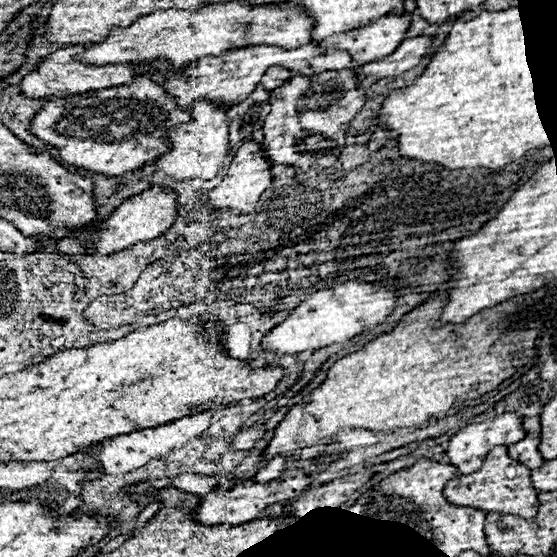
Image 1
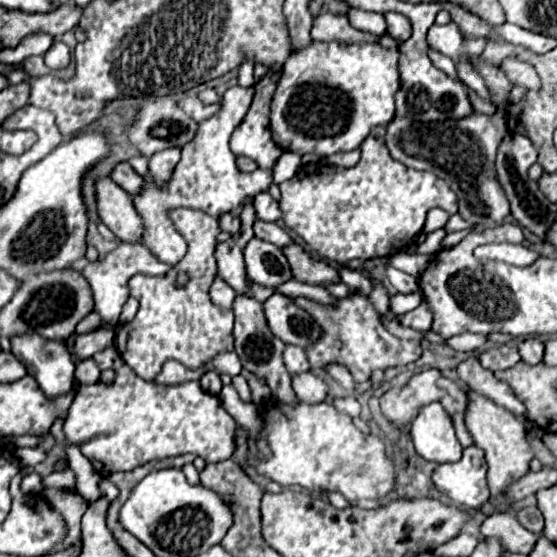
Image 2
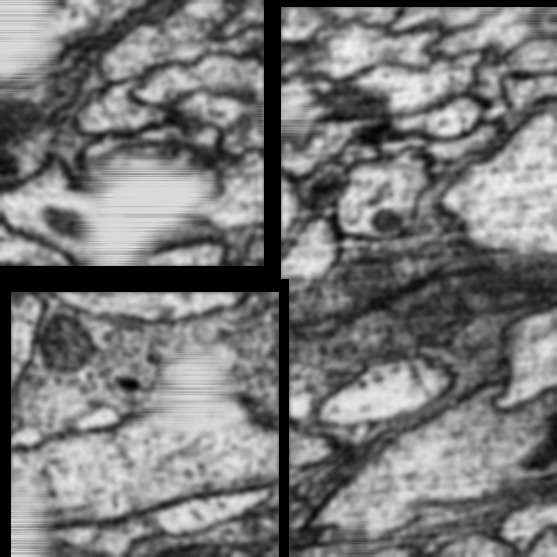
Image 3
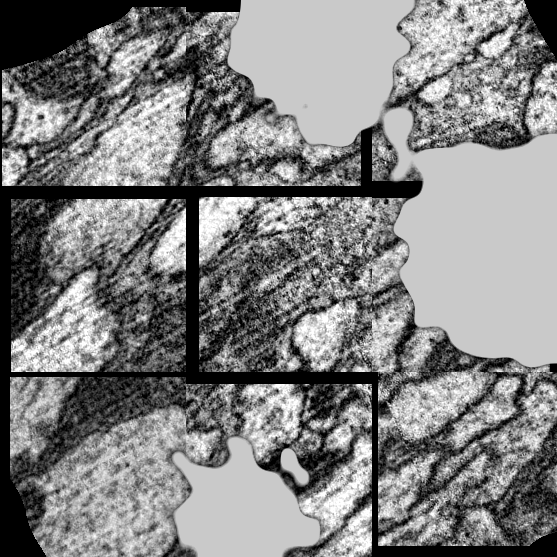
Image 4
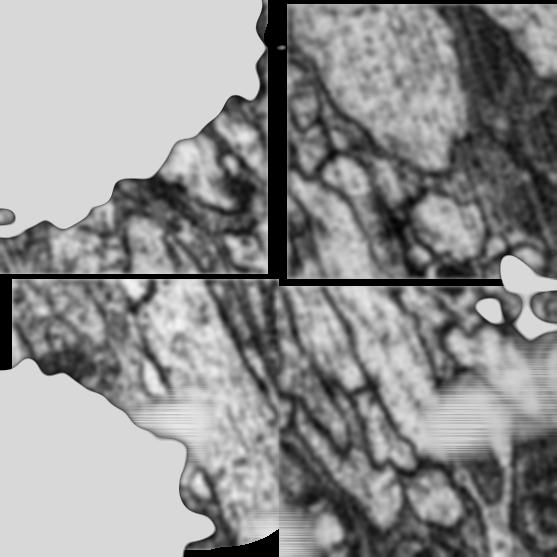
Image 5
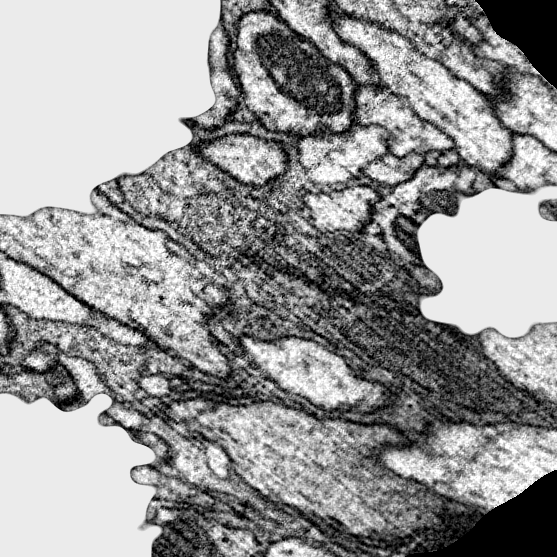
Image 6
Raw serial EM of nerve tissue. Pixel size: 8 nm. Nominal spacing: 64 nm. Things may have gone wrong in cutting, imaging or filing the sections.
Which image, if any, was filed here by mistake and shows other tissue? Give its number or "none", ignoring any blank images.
2

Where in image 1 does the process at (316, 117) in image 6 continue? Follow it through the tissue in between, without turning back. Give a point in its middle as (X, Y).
(115, 131)

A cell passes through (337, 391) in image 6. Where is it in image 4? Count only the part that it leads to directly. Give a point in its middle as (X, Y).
(204, 226)

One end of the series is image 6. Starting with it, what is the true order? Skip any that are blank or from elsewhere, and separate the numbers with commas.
6, 1, 3, 4, 5

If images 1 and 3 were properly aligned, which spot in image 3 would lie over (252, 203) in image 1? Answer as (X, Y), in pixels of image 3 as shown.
(323, 272)

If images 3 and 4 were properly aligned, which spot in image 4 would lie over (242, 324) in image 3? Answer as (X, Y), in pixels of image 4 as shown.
(361, 252)

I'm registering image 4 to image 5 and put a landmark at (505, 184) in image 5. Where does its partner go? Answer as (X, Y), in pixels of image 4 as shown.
(237, 361)

